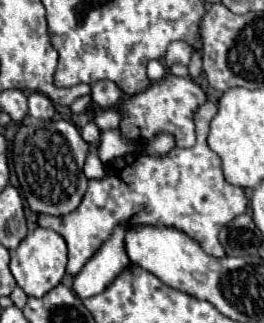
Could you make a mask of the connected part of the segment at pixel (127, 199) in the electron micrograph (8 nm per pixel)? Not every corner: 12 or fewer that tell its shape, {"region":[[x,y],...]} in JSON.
{"region":[[207,145],[125,155],[81,205],[39,215],[77,275],[117,225],[173,227],[223,257],[219,231],[245,213]]}

